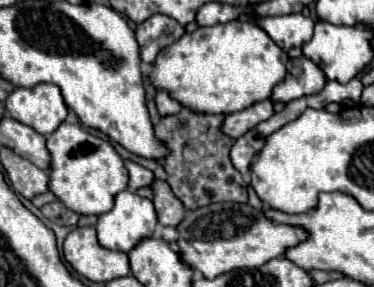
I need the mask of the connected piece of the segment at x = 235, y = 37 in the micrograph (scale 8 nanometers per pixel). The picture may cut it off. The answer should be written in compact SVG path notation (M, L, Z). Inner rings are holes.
M230 21L214 27L198 27L192 33L184 33L176 43L164 47L156 59L150 63L148 81L156 89L166 91L172 99L176 99L182 107L188 107L196 113L234 113L242 111L242 107L250 107L250 103L258 103L258 99L268 99L272 89L286 77L286 61L288 55L266 35L266 31L248 21Z

